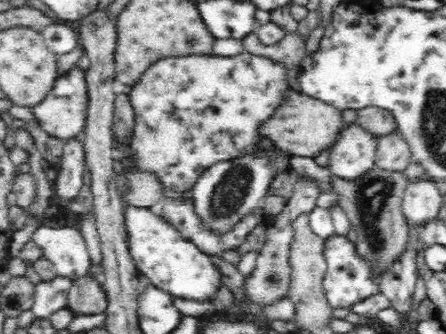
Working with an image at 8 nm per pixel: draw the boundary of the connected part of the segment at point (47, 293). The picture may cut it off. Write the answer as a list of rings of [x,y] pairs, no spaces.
[[[55,277],[50,281],[35,284],[33,306],[31,308],[36,318],[49,318],[52,312],[66,305],[66,292],[72,288],[75,280],[68,277]]]

